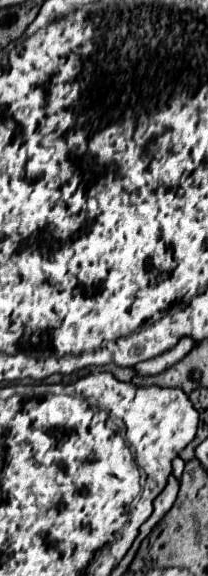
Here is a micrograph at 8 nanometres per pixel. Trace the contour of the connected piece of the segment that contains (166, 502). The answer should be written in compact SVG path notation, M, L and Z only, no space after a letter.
M171 475L169 477L169 483L167 483L167 487L163 489L163 493L155 499L155 511L157 511L157 517L163 517L171 507L173 507L173 503L175 503L175 497L177 497L177 491L179 491L179 481Z

